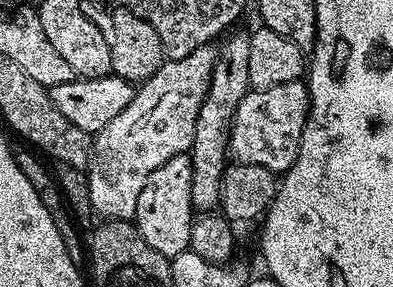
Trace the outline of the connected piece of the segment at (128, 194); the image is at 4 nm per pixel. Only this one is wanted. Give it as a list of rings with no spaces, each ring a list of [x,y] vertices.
[[[209,45],[199,47],[190,53],[190,57],[168,59],[158,68],[146,82],[136,87],[136,96],[106,125],[95,132],[92,140],[92,158],[86,168],[88,189],[86,198],[92,207],[105,220],[135,220],[138,209],[138,197],[142,197],[142,189],[146,189],[146,177],[158,169],[158,165],[166,165],[170,157],[178,157],[191,152],[194,141],[194,125],[198,121],[198,109],[202,109],[202,101],[206,97],[206,89],[210,85],[210,77],[216,61],[217,48]]]

